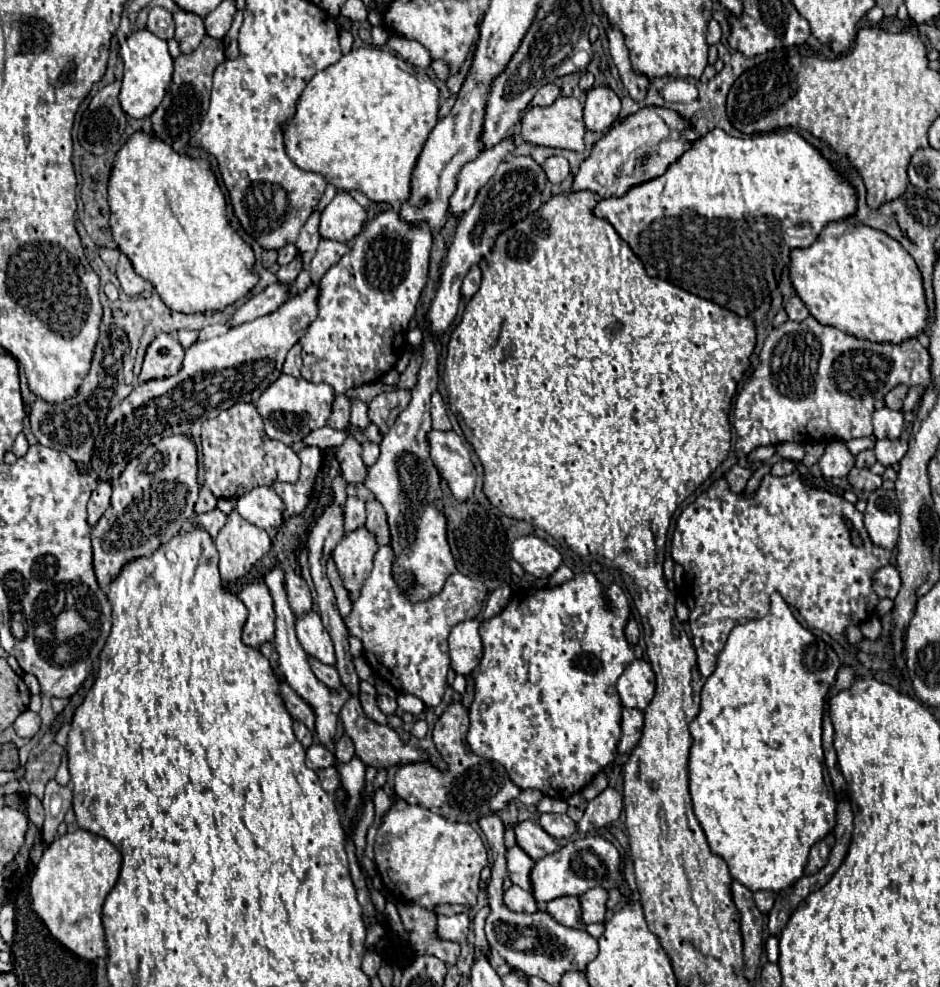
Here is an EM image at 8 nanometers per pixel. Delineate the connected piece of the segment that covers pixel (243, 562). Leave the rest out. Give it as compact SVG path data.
M236 512L228 514L228 522L214 542L220 552L220 576L226 582L244 578L270 550L266 530L252 526Z

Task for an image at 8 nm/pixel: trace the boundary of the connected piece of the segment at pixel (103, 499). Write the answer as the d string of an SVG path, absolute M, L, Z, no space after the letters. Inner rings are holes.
M98 482L98 488L92 492L92 498L88 502L88 524L96 526L104 510L110 506L110 484Z

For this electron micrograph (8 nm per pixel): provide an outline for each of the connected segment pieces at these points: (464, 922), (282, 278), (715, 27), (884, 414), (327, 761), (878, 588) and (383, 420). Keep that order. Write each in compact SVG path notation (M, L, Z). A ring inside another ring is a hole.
M456 914L456 916L438 916L436 924L436 936L440 940L450 942L462 942L466 940L470 930L470 916L468 914Z
M296 256L290 264L286 264L286 266L282 266L280 270L278 270L278 282L282 282L282 284L290 284L290 282L294 282L296 278L298 278L298 274L300 274L300 270L304 268L304 262L300 262L300 256Z
M711 19L707 28L706 41L709 46L717 45L722 37L722 31L719 23Z
M878 408L872 412L872 424L874 424L874 436L878 440L882 438L898 438L904 430L904 418L900 412L890 408Z
M314 744L306 750L306 766L312 770L322 770L322 768L334 766L334 754L326 746Z
M888 564L884 568L880 568L876 574L874 574L874 580L872 580L872 588L874 592L878 594L878 598L896 598L898 590L902 586L902 580L900 580L900 572L896 570L894 564Z
M404 388L382 392L370 402L368 416L378 426L380 434L386 434L390 430L390 426L396 422L398 414L408 406L408 402L410 402L410 390Z

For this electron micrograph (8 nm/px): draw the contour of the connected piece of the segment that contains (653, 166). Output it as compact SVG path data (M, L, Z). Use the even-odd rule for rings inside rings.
M646 106L636 114L624 118L618 126L612 126L592 148L592 154L580 164L572 182L572 192L590 190L598 198L620 198L632 186L640 186L652 178L660 178L688 146L690 140L682 138L682 132L690 128L690 122L670 108Z

